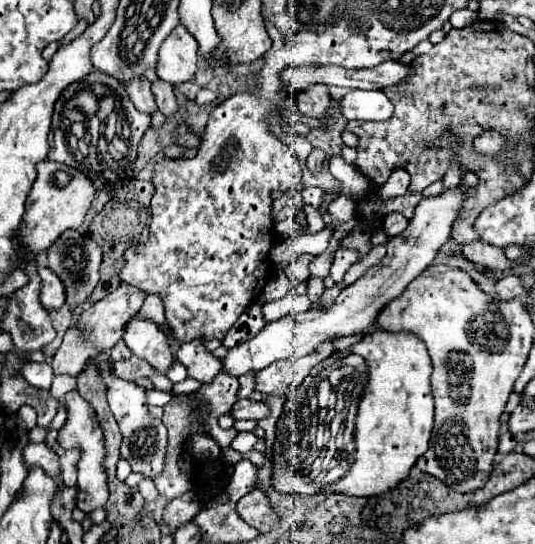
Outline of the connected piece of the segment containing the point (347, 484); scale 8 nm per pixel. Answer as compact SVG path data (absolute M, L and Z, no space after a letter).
M375 329L353 345L353 353L365 359L369 377L355 421L355 461L347 475L331 485L331 489L351 497L371 497L395 489L427 451L433 429L433 395L429 383L433 367L425 345L411 333Z

